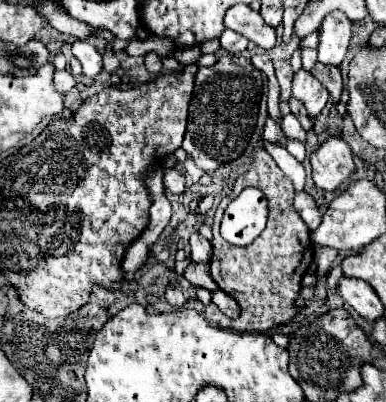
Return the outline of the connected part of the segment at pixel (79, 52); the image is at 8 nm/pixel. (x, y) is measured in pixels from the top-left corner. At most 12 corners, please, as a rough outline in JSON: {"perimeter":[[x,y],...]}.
{"perimeter":[[78,40],[72,54],[82,62],[84,74],[102,72],[102,54],[92,44]]}

